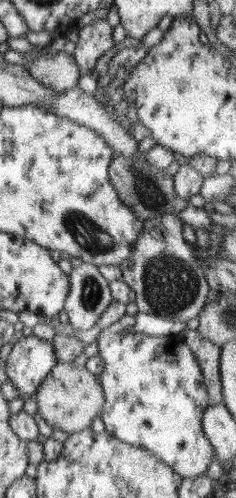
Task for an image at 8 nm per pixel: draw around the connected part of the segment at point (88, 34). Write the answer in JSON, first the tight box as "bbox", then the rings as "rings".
{"bbox":[72,19,116,75],"rings":[[[97,19],[79,30],[79,39],[72,56],[76,59],[81,75],[91,73],[97,60],[102,59],[106,51],[116,49],[113,29],[106,19]]]}

